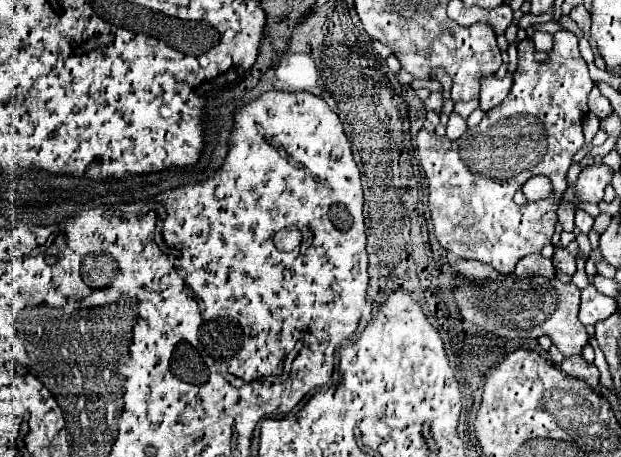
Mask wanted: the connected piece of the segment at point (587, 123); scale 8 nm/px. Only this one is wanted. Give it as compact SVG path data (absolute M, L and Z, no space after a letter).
M587 113L585 115L585 119L583 119L583 131L585 131L587 143L591 143L593 137L595 137L595 133L599 131L599 119L593 113Z

